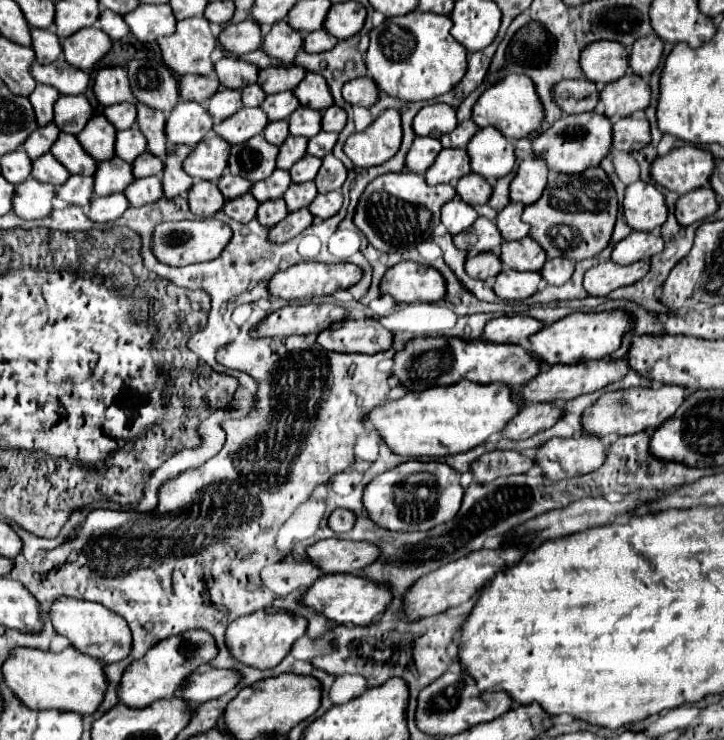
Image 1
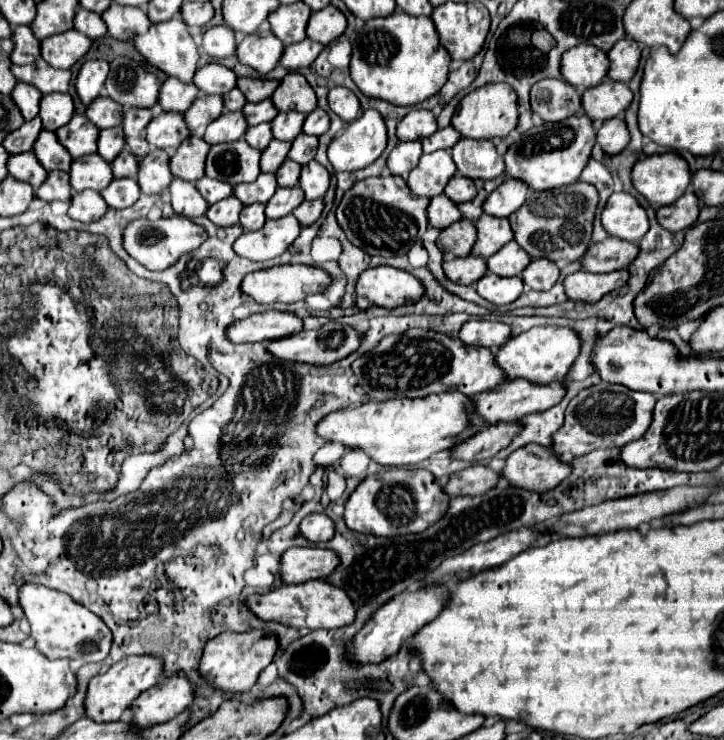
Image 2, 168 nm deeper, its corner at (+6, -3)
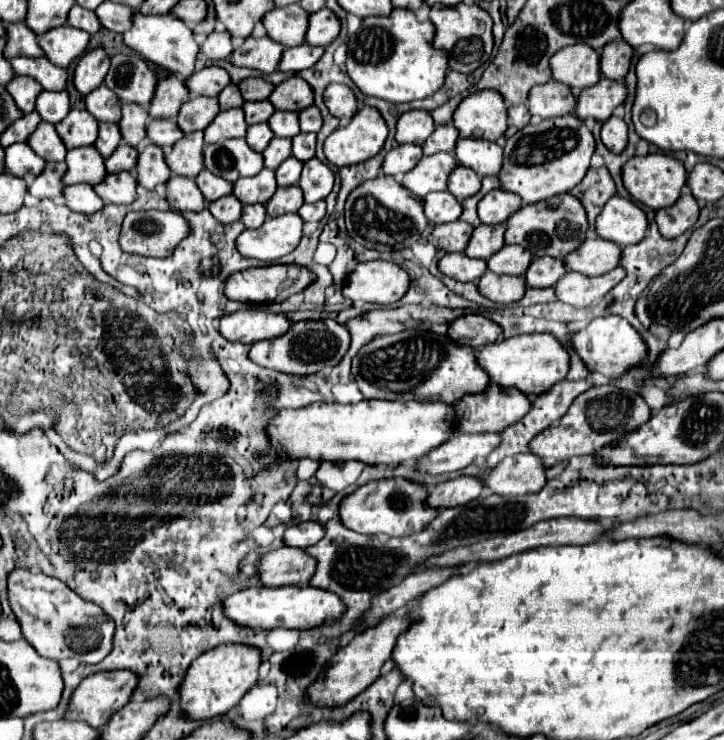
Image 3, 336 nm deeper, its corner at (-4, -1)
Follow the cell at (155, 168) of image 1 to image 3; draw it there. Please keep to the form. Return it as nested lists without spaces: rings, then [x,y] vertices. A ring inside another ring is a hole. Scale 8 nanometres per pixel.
[[[122,142],[116,152],[106,160],[106,170],[110,174],[114,172],[122,172],[122,170],[134,170],[134,162],[138,162],[138,150],[132,146],[126,146],[126,142]]]

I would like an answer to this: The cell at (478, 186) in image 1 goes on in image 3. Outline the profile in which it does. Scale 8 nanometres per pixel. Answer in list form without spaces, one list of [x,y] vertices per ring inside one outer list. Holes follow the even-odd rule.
[[[458,166],[448,178],[448,190],[462,202],[480,192],[480,176],[466,166]]]

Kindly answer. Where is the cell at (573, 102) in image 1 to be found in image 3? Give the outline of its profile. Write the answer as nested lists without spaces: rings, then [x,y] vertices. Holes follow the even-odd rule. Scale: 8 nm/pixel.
[[[550,80],[530,90],[528,110],[534,118],[556,118],[556,116],[572,114],[576,102],[578,98],[568,86]]]

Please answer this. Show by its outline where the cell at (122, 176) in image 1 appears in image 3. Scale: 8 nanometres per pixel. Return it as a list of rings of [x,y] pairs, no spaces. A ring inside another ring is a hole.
[[[94,146],[68,150],[66,166],[68,166],[68,170],[62,178],[66,186],[80,184],[80,182],[96,186],[108,174],[106,166],[104,166],[104,158],[102,158],[102,154],[98,154],[98,150],[94,150]]]

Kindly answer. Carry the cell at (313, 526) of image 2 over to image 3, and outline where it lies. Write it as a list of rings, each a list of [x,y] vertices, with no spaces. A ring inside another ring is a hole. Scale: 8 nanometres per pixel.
[[[306,520],[288,526],[288,530],[284,532],[284,542],[286,546],[294,546],[294,548],[308,548],[314,542],[320,542],[322,534],[326,534],[326,530],[322,530],[320,522]]]

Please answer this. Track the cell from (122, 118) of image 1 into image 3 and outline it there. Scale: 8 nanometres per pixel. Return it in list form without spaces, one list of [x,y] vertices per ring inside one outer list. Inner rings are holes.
[[[100,86],[86,96],[86,108],[98,122],[118,122],[118,118],[122,118],[120,98],[106,86]]]

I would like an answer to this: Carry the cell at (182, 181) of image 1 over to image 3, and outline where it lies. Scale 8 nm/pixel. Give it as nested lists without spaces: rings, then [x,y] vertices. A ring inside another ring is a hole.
[[[148,144],[138,156],[138,164],[136,164],[134,172],[136,172],[136,180],[138,180],[140,186],[166,196],[165,184],[170,180],[172,170],[170,170],[170,166],[166,166],[164,150],[160,146]],[[162,188],[164,191],[162,191]]]

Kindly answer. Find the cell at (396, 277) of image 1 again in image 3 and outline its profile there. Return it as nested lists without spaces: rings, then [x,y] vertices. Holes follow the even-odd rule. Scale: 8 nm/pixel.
[[[374,260],[362,262],[350,274],[344,296],[352,302],[372,302],[390,306],[396,304],[410,288],[410,276],[394,262]]]

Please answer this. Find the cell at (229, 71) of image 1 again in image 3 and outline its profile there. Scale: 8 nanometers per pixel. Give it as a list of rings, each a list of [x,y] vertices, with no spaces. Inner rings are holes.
[[[208,66],[200,72],[194,72],[192,78],[186,80],[190,92],[196,92],[200,96],[218,96],[218,90],[224,90],[228,84],[232,84],[232,78],[220,66]]]

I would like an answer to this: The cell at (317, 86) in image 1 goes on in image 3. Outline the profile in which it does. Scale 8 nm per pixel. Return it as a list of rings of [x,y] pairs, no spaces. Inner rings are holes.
[[[292,76],[292,78],[284,80],[282,84],[278,84],[268,100],[274,104],[276,110],[298,112],[298,110],[304,110],[306,106],[314,104],[314,90],[304,78]]]

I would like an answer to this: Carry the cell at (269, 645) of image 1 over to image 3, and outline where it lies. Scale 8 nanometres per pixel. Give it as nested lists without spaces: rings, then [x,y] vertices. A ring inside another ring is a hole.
[[[222,644],[196,658],[182,682],[182,708],[192,720],[206,720],[226,714],[236,706],[244,694],[258,682],[258,668],[262,664],[262,652],[256,646],[246,644]]]

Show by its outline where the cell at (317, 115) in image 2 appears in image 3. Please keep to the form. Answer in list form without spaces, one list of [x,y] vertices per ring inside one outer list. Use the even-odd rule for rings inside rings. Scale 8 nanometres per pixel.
[[[310,106],[300,112],[300,128],[302,132],[318,132],[322,128],[322,116],[316,106]]]

